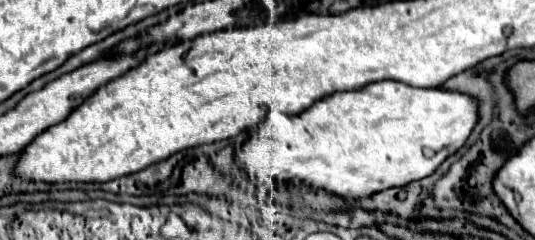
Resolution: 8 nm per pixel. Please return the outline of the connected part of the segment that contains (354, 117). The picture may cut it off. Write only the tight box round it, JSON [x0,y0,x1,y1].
[238,82,478,198]

